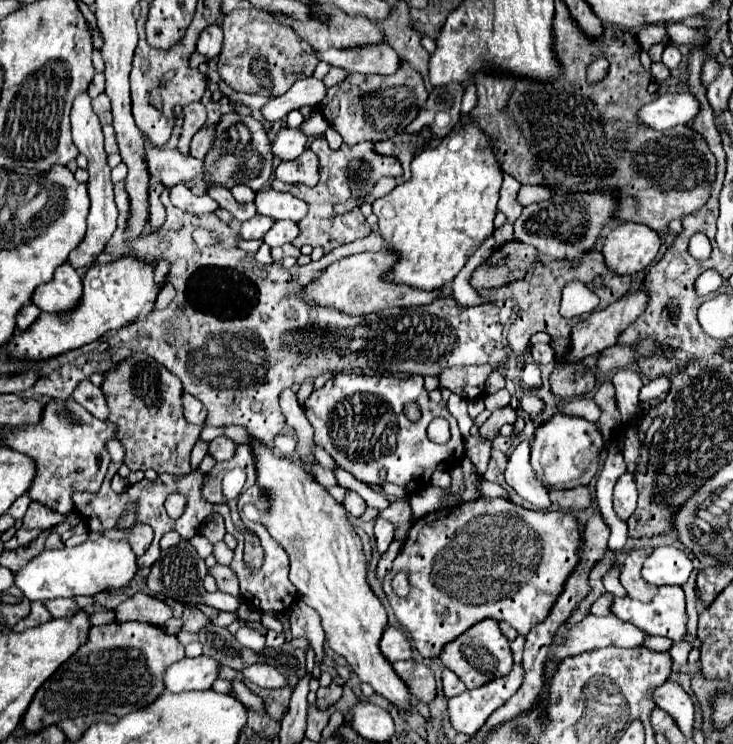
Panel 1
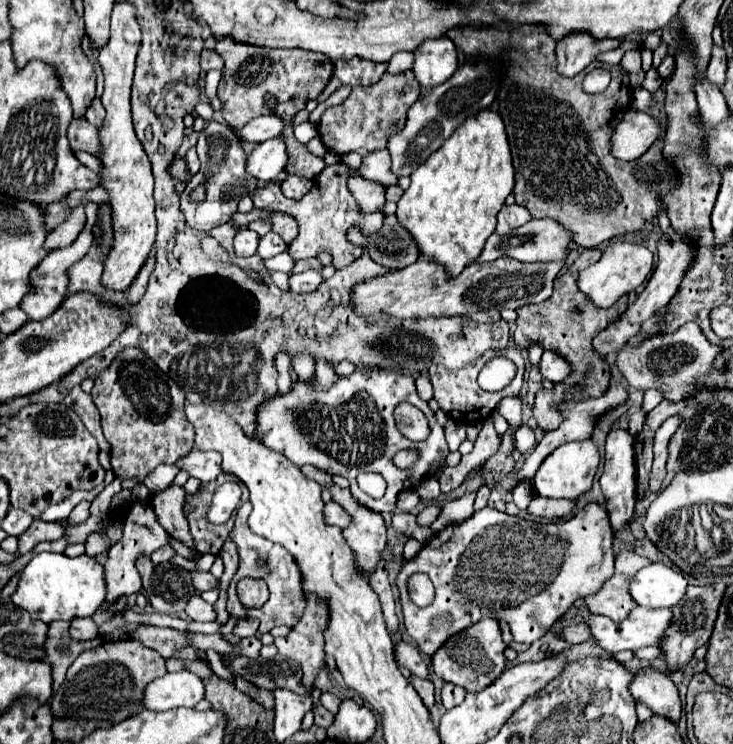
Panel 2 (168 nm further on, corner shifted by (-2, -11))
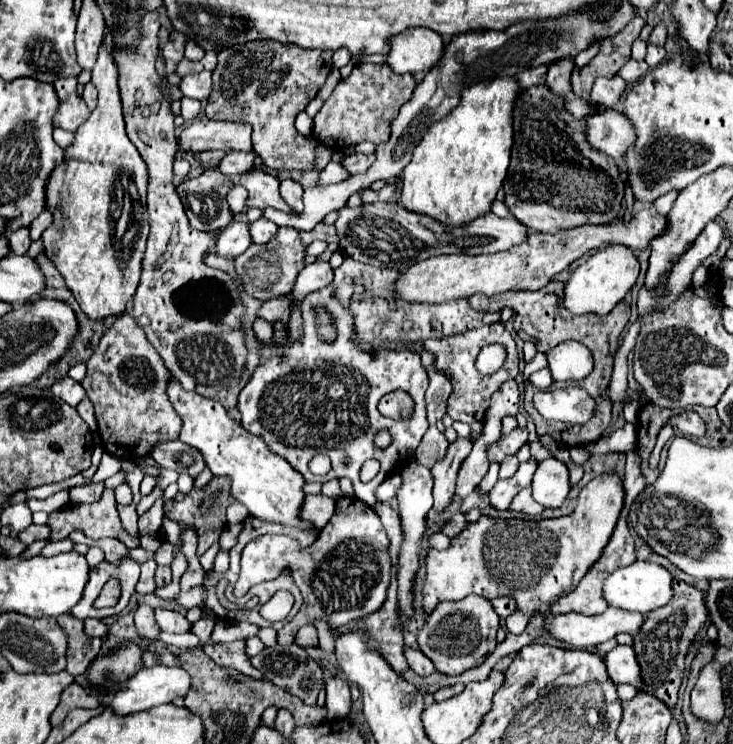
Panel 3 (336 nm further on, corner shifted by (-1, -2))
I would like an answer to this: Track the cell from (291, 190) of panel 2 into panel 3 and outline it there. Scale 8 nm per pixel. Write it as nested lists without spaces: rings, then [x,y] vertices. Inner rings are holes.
[[[282,180],[280,182],[280,196],[290,206],[294,214],[302,212],[302,186],[294,180]]]

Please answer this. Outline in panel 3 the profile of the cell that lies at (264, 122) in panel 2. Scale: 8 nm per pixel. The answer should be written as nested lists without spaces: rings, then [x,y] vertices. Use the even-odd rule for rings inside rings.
[[[192,120],[184,126],[178,136],[178,148],[182,152],[200,154],[206,150],[252,150],[252,128],[248,124],[234,124],[234,122],[216,122],[210,120],[208,124],[200,120]]]

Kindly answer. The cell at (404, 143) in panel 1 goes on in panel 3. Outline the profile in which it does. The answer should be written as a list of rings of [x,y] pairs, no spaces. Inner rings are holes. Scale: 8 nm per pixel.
[[[348,152],[344,158],[342,158],[342,166],[350,172],[350,174],[360,174],[360,172],[366,172],[374,162],[374,154],[366,156],[366,154],[356,154],[356,152]]]

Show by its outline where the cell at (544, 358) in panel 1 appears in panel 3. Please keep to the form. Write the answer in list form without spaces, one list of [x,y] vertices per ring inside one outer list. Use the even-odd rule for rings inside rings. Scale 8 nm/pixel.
[[[562,342],[556,348],[552,348],[546,356],[548,356],[548,368],[552,370],[552,378],[558,382],[566,380],[578,382],[586,378],[594,368],[590,350],[580,342]]]

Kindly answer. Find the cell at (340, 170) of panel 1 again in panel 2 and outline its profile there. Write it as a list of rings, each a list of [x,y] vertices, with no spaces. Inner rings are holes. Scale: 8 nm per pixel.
[[[339,161],[335,165],[327,165],[323,169],[323,173],[319,175],[321,181],[317,179],[317,183],[311,187],[311,191],[301,201],[287,199],[281,193],[281,187],[277,183],[255,191],[253,203],[255,203],[257,209],[283,211],[283,213],[289,213],[289,215],[293,215],[297,219],[299,233],[287,249],[293,259],[311,259],[317,253],[325,251],[325,253],[329,253],[333,257],[333,267],[341,269],[341,267],[347,267],[351,261],[355,261],[363,253],[363,247],[355,247],[353,243],[347,243],[347,229],[357,223],[357,227],[363,227],[363,231],[367,231],[367,235],[379,231],[379,227],[383,225],[383,213],[371,213],[371,215],[361,219],[357,203],[355,203],[349,187],[347,187],[347,181],[349,181],[351,173],[357,173],[357,169],[351,171],[343,161]],[[323,179],[327,179],[327,181],[323,181]],[[325,183],[327,183],[327,187],[325,187]],[[341,207],[343,207],[343,233],[341,233],[341,225],[339,225]]]

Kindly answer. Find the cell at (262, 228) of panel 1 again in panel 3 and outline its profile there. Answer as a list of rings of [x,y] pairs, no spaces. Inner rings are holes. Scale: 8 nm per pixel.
[[[232,220],[230,226],[222,230],[222,234],[216,240],[216,256],[222,258],[236,258],[252,244],[248,224],[240,220]]]

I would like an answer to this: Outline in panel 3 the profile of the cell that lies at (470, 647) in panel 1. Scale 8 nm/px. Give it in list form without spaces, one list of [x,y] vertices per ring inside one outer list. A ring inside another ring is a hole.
[[[466,596],[456,602],[440,602],[432,614],[426,618],[426,624],[420,628],[416,642],[418,648],[432,660],[438,672],[448,676],[458,676],[474,666],[480,666],[488,654],[496,648],[496,630],[498,614],[492,604],[482,596]]]

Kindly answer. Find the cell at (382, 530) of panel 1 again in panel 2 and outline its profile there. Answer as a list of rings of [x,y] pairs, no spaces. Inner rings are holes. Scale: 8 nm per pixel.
[[[427,507],[427,509],[423,509],[423,511],[417,515],[417,523],[419,523],[421,527],[431,527],[433,521],[437,519],[437,515],[439,515],[439,509],[437,509],[437,507]]]

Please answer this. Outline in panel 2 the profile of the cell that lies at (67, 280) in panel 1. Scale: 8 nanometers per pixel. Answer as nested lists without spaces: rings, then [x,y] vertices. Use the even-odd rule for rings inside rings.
[[[88,202],[85,204],[84,209],[87,221],[83,231],[79,233],[79,237],[75,239],[75,243],[69,245],[69,247],[65,247],[65,249],[51,251],[51,253],[47,255],[47,259],[43,259],[43,263],[39,263],[39,267],[31,273],[31,283],[35,285],[35,293],[33,293],[33,295],[27,295],[27,297],[21,301],[21,309],[23,309],[23,311],[27,313],[27,317],[33,319],[33,321],[45,319],[47,315],[51,315],[53,311],[59,309],[61,299],[67,297],[67,285],[69,285],[67,271],[69,271],[69,267],[71,267],[75,261],[81,261],[81,259],[87,255],[87,251],[91,249],[91,245],[93,245],[92,228],[96,222],[98,205],[93,202]]]

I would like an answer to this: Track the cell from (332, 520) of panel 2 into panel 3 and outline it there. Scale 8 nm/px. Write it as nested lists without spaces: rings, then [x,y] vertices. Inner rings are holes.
[[[324,494],[306,496],[302,502],[302,520],[310,522],[316,530],[322,530],[336,510],[336,502]]]

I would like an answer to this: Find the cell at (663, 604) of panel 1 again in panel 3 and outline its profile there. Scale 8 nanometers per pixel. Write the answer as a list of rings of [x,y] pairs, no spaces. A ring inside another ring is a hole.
[[[606,608],[602,614],[596,616],[584,616],[584,614],[560,614],[554,618],[546,620],[546,632],[564,642],[568,648],[580,648],[580,650],[592,650],[596,644],[606,642],[610,638],[616,638],[616,634],[620,632],[628,632],[628,634],[636,634],[640,630],[640,624],[644,620],[644,614],[640,612],[628,612],[628,610],[620,610],[620,608]]]

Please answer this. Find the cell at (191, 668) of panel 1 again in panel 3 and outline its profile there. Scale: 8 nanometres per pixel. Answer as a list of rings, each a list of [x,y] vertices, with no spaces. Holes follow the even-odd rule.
[[[152,666],[142,668],[122,690],[112,698],[112,712],[118,716],[150,710],[160,704],[168,704],[180,698],[190,688],[190,676],[186,670],[174,666]]]

